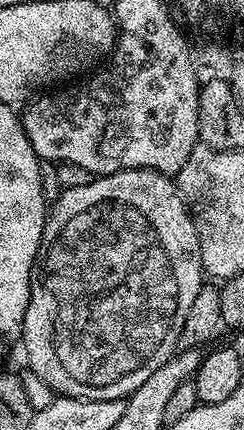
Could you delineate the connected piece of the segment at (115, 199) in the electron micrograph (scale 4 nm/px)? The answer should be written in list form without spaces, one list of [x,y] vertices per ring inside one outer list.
[[[121,169],[119,173],[95,176],[87,185],[62,189],[59,194],[55,201],[53,198],[49,206],[42,242],[34,260],[34,270],[30,276],[28,311],[24,315],[20,341],[21,344],[26,344],[29,372],[35,373],[55,394],[90,399],[97,394],[94,393],[97,389],[106,389],[109,385],[124,380],[129,373],[136,372],[141,365],[161,363],[175,356],[178,337],[182,333],[188,315],[188,307],[192,307],[196,295],[204,288],[200,243],[194,221],[186,209],[186,204],[182,202],[182,196],[178,193],[178,186],[165,173],[157,173],[151,169]]]

